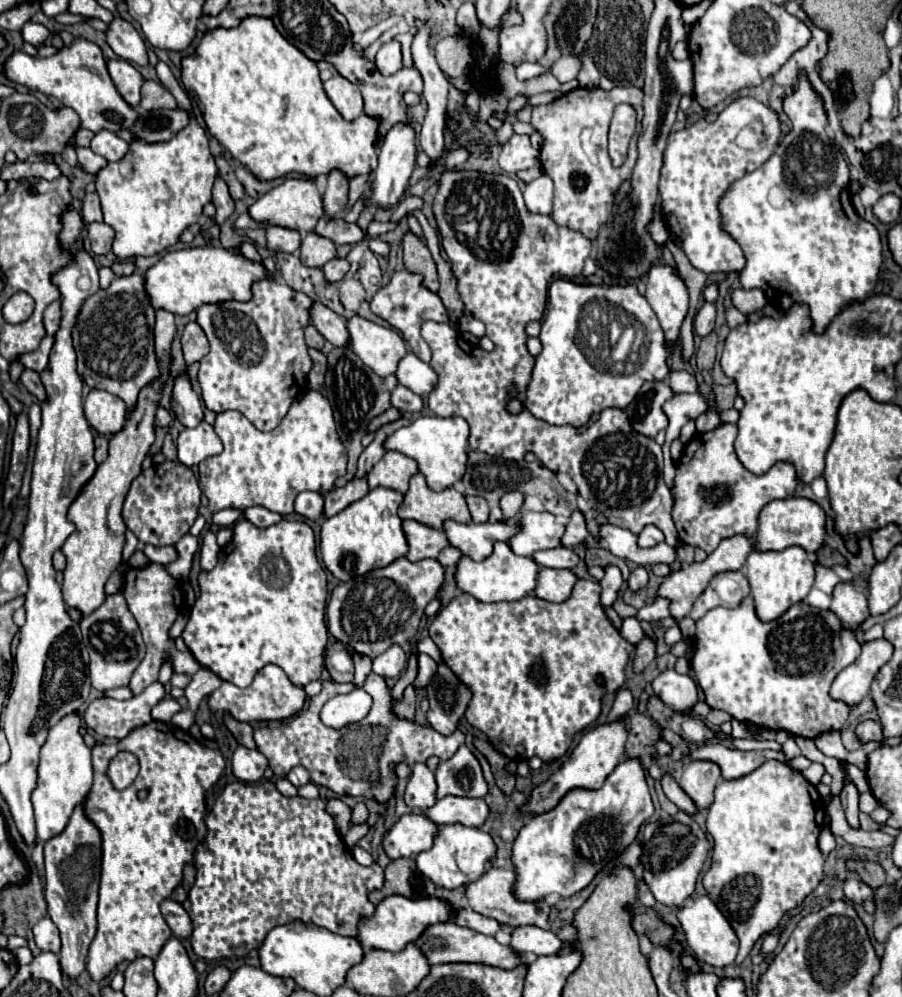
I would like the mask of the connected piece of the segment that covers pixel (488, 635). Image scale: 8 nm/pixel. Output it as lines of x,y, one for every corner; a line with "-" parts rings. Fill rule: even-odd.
578,580
570,598
566,602
560,602
560,604
552,604
552,602
546,602
546,600
540,600
532,594
516,600
516,602
492,602
492,604
486,604
486,602
480,602
476,598
472,598
470,594
462,594
458,598
454,598
448,606
444,606
440,610
440,614
434,618
434,622
430,624
430,638
434,640
434,644
440,648
440,654
444,658
444,662
452,668
452,672
466,684
472,688
472,702
466,710
466,718
468,722
482,730
490,742
496,746
496,750
500,750
504,756
512,758
512,760
528,760
532,756
538,756
542,758
544,762
552,762
560,756
566,754
566,750
570,748
572,744
572,738
576,732
582,732
584,728
588,728
590,724
594,724
602,712
602,704
600,704
600,698
604,692
610,692
610,690
616,690
616,686
622,686
624,682
624,668
630,660
630,652
634,650
634,646
630,642
626,642
620,632
612,626
612,622
606,618
604,614
604,608
600,604
600,584
596,580
-
596,674
602,674
606,678
606,684
604,686
598,686
596,684

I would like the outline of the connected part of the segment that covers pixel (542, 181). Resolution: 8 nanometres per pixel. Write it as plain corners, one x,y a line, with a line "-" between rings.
546,174
526,184
524,200
526,200
528,210
534,214
550,214
552,212
552,192
554,192
552,180

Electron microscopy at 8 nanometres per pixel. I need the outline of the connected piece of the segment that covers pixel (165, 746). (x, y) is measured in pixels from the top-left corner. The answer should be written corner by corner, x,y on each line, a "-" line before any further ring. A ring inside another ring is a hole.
152,720
118,744
102,744
92,748
94,762
94,786
84,800
88,818
102,832
102,874
100,874
100,898
98,898
98,930
88,948
88,972
94,980
102,980
122,960
134,960
138,956
156,958
166,940
172,936
166,920
160,914
160,902
172,894
182,882
184,864
192,862
194,848
206,838
206,792
218,782
224,772
224,758
218,748
200,744
190,732
180,730
168,722
-
116,752
132,752
140,762
140,774
126,790
116,790
106,778
108,760

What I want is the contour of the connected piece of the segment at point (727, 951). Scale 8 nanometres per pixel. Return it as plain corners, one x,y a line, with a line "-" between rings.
698,896
690,900
688,904
684,904
682,908
678,908
676,918
686,936
686,946
698,960
712,964
712,966
720,966
720,968
734,964
736,952
738,952
738,938
732,926
728,924
728,920
722,916
722,912
714,906
714,902
708,896

